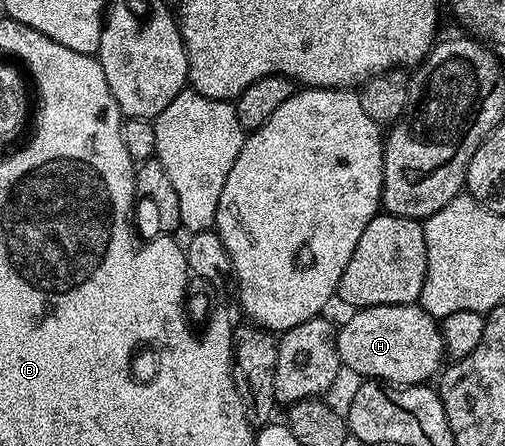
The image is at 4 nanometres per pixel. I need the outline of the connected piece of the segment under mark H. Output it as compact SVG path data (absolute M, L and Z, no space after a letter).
M397 303L396 306L392 305L380 305L379 307L363 307L355 310L354 315L350 320L347 321L343 327L339 326L336 331L336 346L338 348L338 358L342 361L342 366L348 372L355 371L356 374L362 375L358 377L365 377L370 381L385 381L390 385L401 385L404 387L413 387L415 385L426 385L431 382L430 378L437 376L439 372L443 370L444 362L447 358L446 354L446 340L442 338L442 329L439 320L433 319L423 307L415 305L414 303Z

